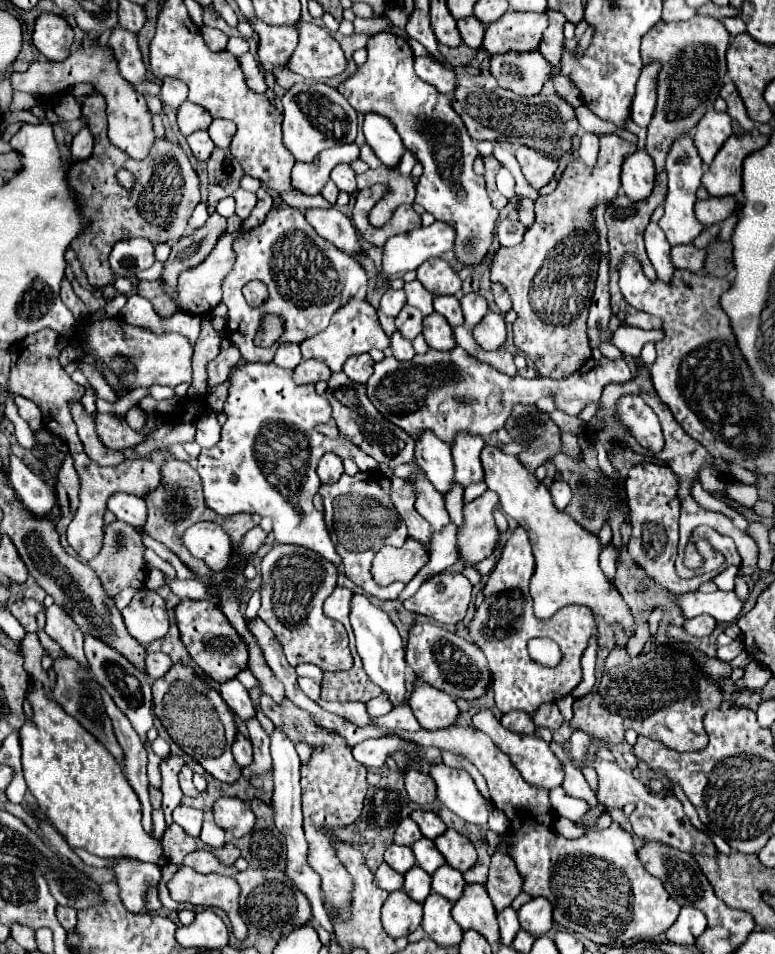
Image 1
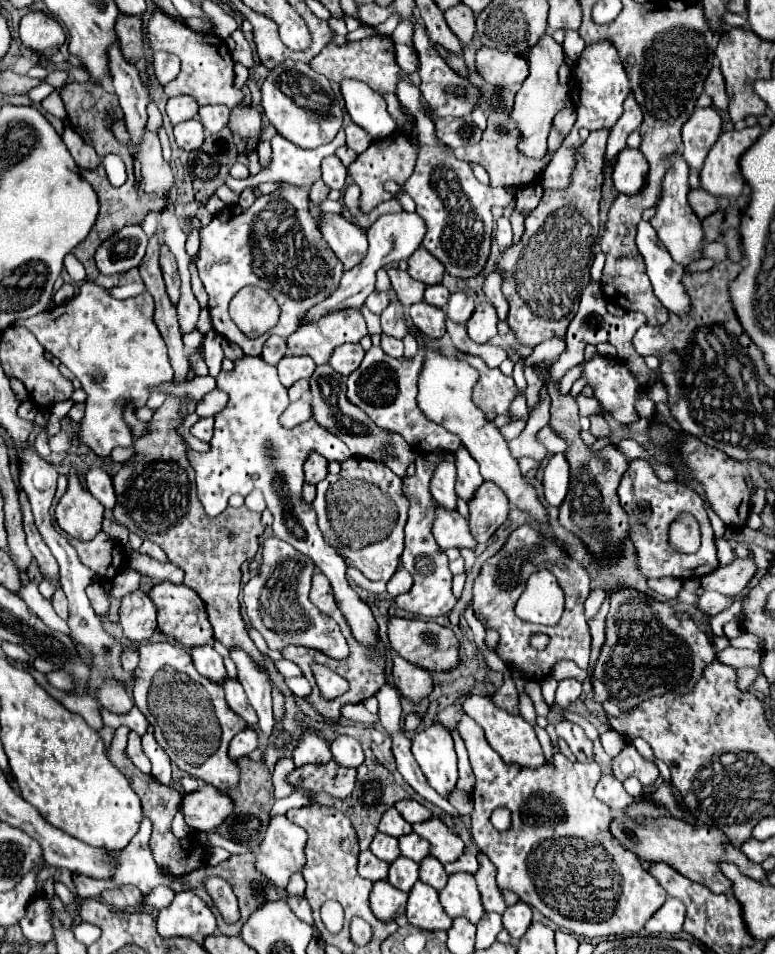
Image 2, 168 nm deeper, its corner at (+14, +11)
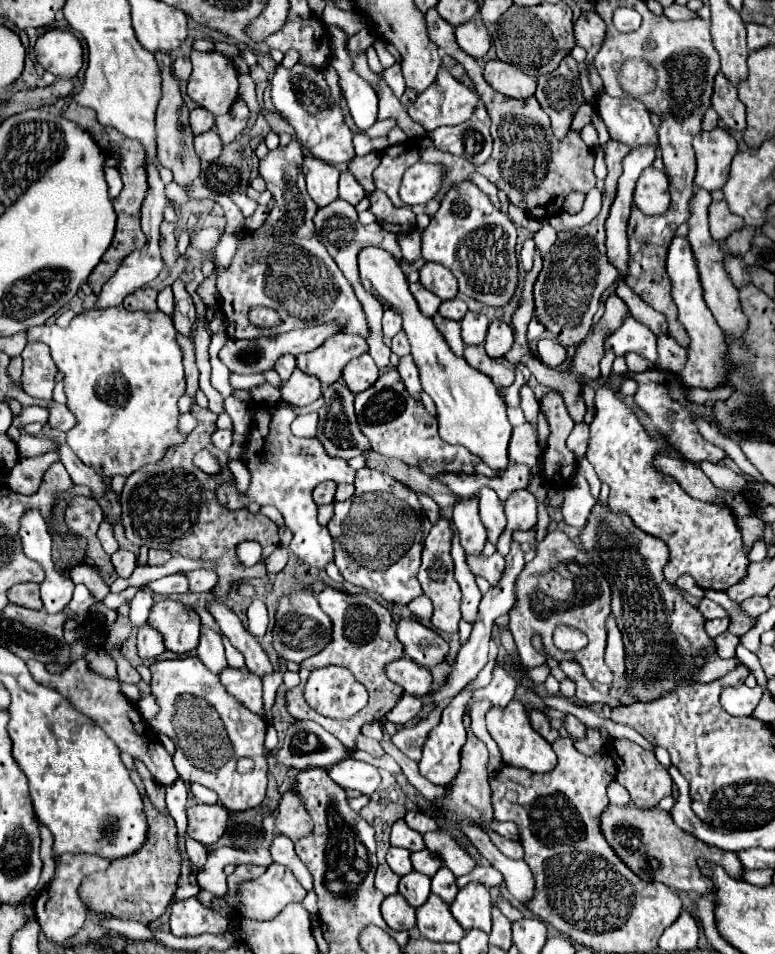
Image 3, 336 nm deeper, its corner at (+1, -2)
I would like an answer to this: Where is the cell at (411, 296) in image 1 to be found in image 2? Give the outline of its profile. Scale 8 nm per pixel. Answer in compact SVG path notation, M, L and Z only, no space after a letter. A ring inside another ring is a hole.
M390 269L388 275L392 281L392 291L402 305L410 307L424 299L424 289L426 289L424 283L412 279L406 271L400 271L400 269Z

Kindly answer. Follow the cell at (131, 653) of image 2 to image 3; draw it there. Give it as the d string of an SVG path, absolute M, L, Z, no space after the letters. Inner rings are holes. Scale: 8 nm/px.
M111 650L111 652L107 652L107 654L117 662L117 678L119 678L121 682L125 682L125 684L137 684L137 682L141 680L139 672L131 666L131 662L129 662L127 658L123 658L121 650Z

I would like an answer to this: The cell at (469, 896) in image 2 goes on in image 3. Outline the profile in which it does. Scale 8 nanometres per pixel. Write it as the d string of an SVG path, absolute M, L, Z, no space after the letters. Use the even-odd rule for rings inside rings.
M471 882L459 890L455 902L451 904L453 918L465 928L479 928L491 932L491 896L483 884Z

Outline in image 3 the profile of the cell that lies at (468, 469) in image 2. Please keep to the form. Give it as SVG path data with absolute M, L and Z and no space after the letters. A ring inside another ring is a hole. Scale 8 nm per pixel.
M483 488L479 492L479 514L481 514L481 520L483 520L485 528L487 528L489 542L497 544L499 536L503 534L503 528L505 528L507 520L505 520L505 512L503 512L501 500L489 488Z

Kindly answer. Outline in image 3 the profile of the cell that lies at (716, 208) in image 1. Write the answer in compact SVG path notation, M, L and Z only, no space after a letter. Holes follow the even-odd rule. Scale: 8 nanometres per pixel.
M721 200L721 202L713 202L709 206L709 230L711 230L711 236L719 242L727 240L729 234L741 230L745 226L743 218L741 216L735 216L729 208L727 208L727 202Z

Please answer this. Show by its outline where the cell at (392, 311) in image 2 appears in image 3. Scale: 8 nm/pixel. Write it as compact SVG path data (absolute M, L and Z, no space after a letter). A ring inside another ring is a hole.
M401 330L401 332L399 332L395 338L393 338L393 344L391 344L391 352L393 352L393 354L397 354L397 356L401 358L401 356L407 356L407 354L409 354L409 350L411 350L411 348L409 348L407 336L405 336L405 332Z

